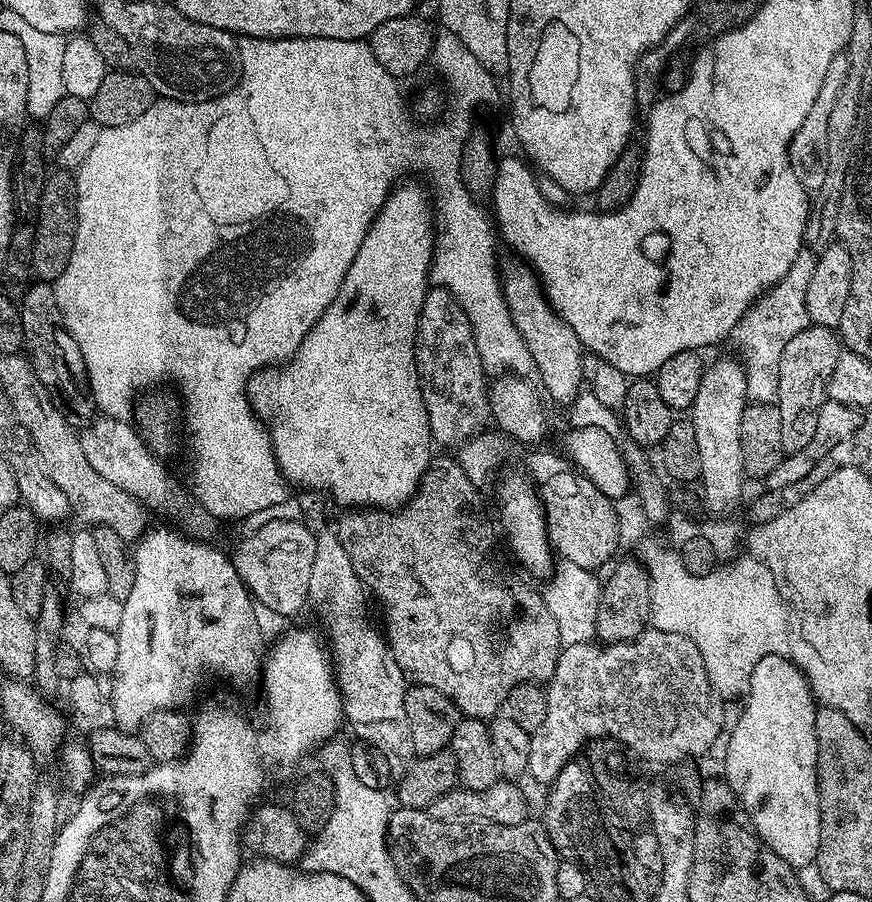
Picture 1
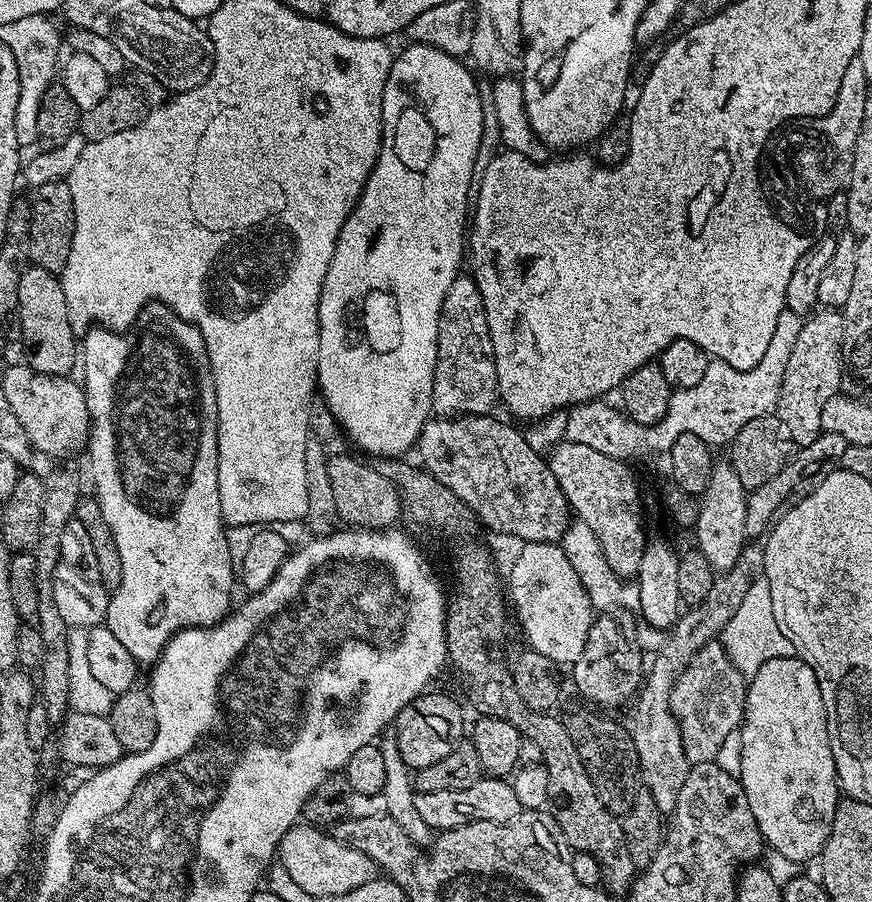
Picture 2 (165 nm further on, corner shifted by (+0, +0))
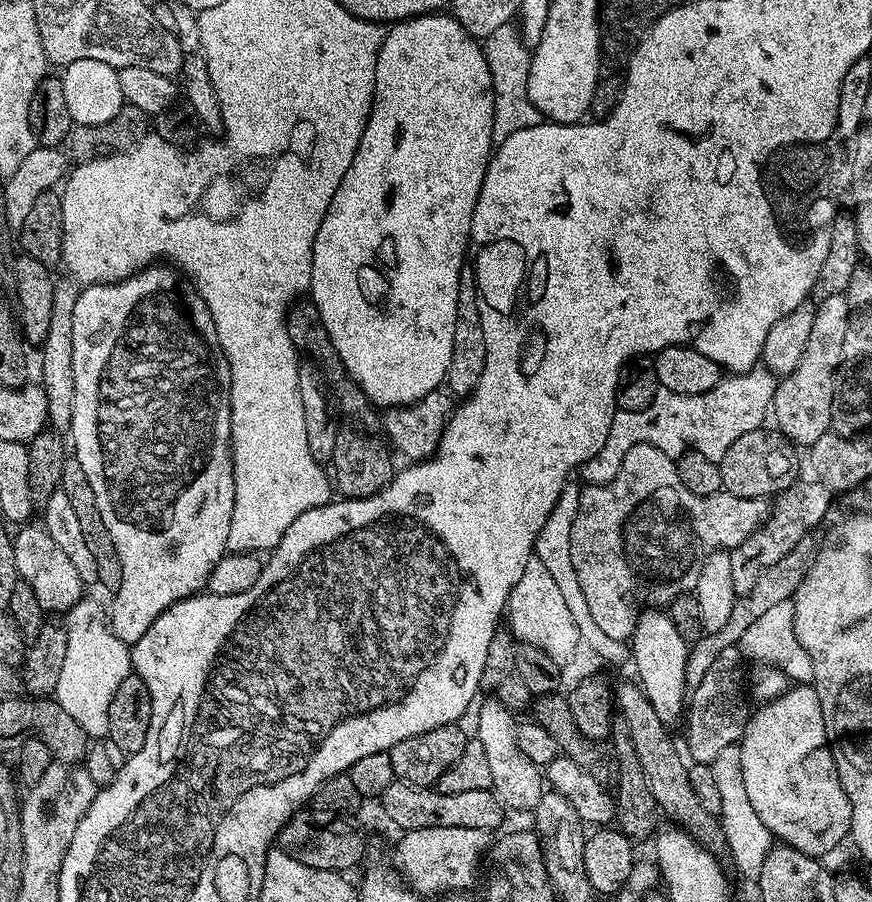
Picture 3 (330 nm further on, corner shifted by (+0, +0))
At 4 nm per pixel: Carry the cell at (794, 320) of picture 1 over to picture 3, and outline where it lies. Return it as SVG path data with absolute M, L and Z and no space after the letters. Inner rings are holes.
M757 366L750 372L725 375L718 386L706 390L706 394L674 394L660 390L650 406L642 410L618 410L610 422L610 432L628 432L628 436L616 436L616 448L620 448L622 458L626 458L630 446L649 444L658 446L662 454L673 458L691 450L719 462L742 434L750 434L750 430L765 423L764 415L769 415L777 383L772 372Z

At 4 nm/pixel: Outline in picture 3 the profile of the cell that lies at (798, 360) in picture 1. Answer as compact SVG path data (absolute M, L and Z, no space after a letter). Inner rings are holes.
M844 294L824 296L821 301L816 304L814 326L811 327L810 338L798 364L792 373L777 383L776 393L772 395L770 412L773 417L776 415L775 427L797 446L811 446L832 428L836 371L840 368L846 342L848 297Z

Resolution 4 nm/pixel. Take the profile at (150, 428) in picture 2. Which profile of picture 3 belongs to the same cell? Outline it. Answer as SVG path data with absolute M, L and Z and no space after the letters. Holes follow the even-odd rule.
M164 262L150 264L141 268L139 272L128 276L125 280L117 280L114 284L90 284L77 295L74 302L74 318L72 319L72 365L74 366L74 406L72 407L72 427L70 437L76 447L74 459L82 466L86 478L90 478L90 487L94 490L94 498L98 498L98 514L102 514L102 522L106 522L106 530L110 530L110 538L114 538L114 546L118 550L118 562L122 562L122 578L120 587L115 589L112 600L112 614L110 610L110 625L113 634L127 646L134 645L146 630L158 619L159 616L172 604L184 600L188 596L195 596L207 585L208 575L214 570L214 566L226 554L228 539L230 538L230 522L234 514L234 470L232 469L232 427L230 426L230 366L224 357L222 346L218 342L218 334L214 330L214 318L210 318L210 310L206 302L196 293L196 287L191 280L185 278L175 267Z

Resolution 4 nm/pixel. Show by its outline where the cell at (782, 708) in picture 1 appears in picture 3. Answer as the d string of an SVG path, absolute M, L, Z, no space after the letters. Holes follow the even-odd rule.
M796 684L789 687L788 691L783 692L776 700L761 703L757 708L760 709L757 712L755 709L749 715L744 736L739 742L740 753L742 754L742 782L746 782L746 795L750 797L750 806L754 806L754 811L758 813L758 818L762 818L762 822L771 830L773 837L779 843L788 844L794 850L798 850L807 856L824 858L827 852L834 851L851 833L852 807L850 806L850 798L846 798L846 790L842 790L842 782L838 778L838 770L832 757L832 749L828 746L828 735L822 718L822 702L818 702L818 694L815 687L807 684Z

